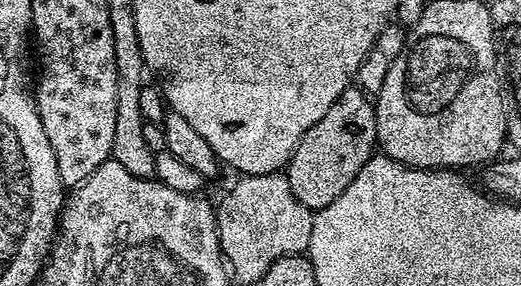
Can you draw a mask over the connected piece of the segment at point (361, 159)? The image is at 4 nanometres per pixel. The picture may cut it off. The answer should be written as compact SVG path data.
M356 85L348 86L336 101L332 101L328 113L324 113L324 117L300 137L290 162L284 168L296 201L313 212L332 205L332 201L352 185L356 173L364 169L377 147L376 113L371 96Z

